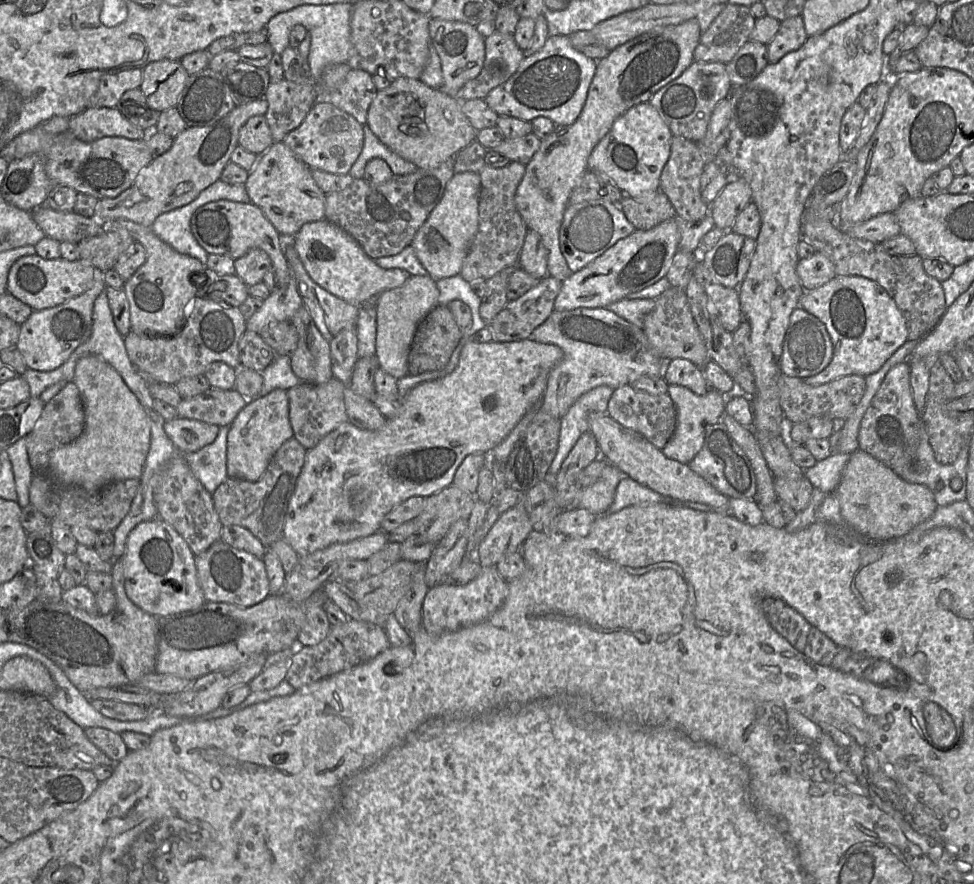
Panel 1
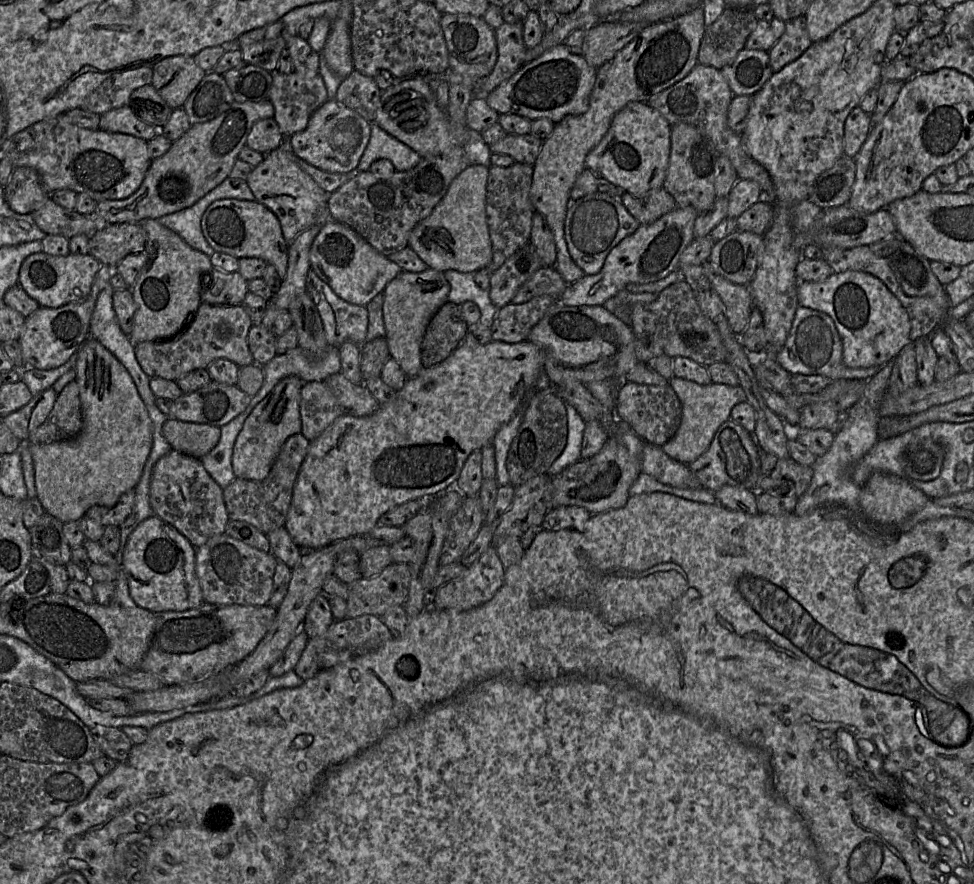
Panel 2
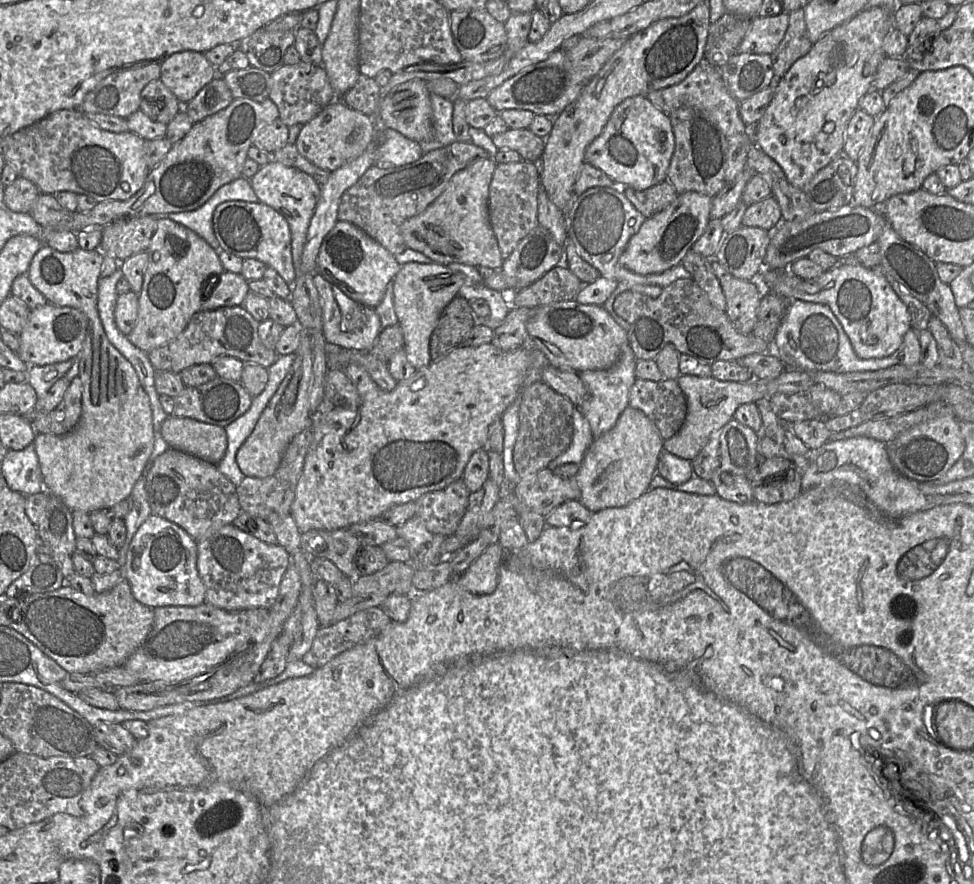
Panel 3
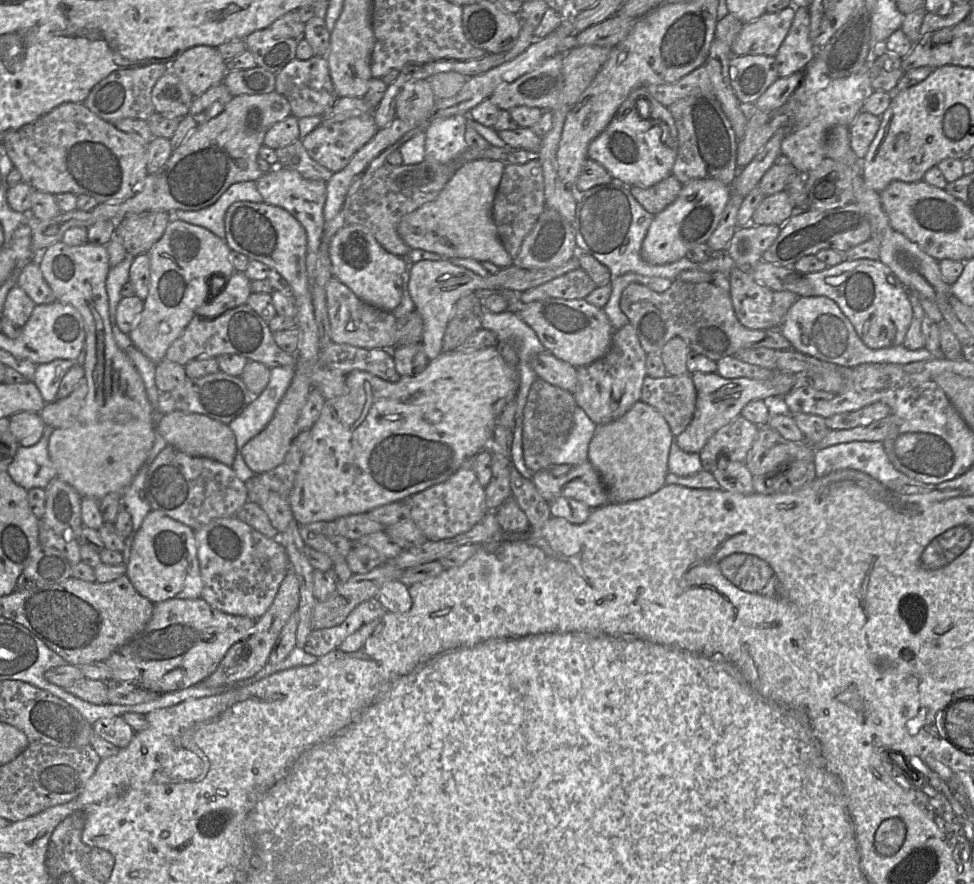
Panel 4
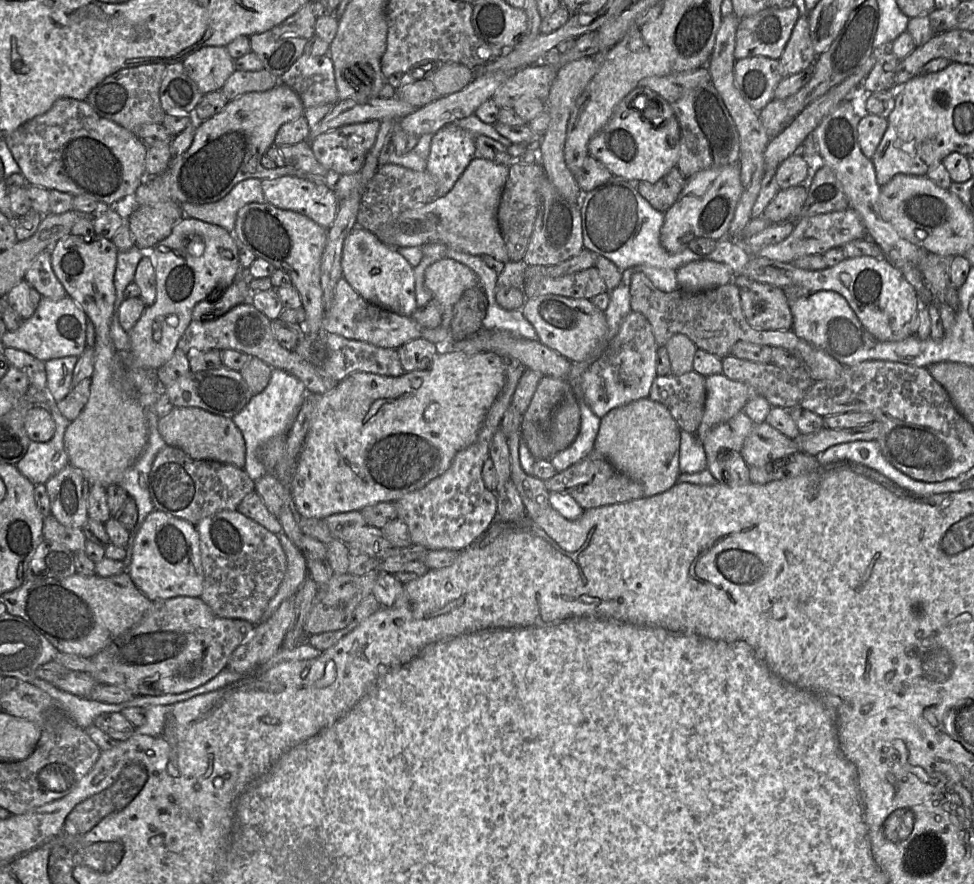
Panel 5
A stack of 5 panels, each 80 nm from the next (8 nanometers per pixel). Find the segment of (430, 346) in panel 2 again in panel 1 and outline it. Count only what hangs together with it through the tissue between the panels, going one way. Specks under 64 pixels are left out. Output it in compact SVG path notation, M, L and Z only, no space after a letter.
M437 305L417 327L408 354L408 375L444 368L462 337L463 330L448 307Z

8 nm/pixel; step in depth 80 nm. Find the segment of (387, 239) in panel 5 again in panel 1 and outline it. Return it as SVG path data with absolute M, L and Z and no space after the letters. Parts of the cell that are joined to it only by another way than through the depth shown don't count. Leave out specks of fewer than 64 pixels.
M479 172L455 173L446 185L441 200L411 242L419 261L436 282L460 274L463 260L478 230L480 189Z

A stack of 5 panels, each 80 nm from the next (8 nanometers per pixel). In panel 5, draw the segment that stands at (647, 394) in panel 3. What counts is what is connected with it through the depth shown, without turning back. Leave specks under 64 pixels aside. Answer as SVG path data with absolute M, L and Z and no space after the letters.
M693 370L682 375L657 375L648 398L663 404L681 431L695 433L704 413L705 376Z

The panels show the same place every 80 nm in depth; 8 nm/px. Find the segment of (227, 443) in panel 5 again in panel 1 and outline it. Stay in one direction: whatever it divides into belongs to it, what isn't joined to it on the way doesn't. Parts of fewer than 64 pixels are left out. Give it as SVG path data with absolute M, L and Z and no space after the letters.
M176 417L164 423L164 431L181 452L195 452L211 444L220 426L196 419Z

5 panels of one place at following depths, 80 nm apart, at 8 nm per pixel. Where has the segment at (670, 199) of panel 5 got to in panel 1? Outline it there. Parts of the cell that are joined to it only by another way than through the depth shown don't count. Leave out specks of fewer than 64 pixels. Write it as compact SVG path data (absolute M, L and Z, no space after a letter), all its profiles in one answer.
M660 190L640 198L623 195L619 205L636 230L649 230L666 220L676 218L674 206Z

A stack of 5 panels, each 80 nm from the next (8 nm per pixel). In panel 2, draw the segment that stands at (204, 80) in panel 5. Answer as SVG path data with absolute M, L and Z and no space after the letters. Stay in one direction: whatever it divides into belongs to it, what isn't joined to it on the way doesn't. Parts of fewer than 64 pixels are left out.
M177 55L161 59L152 65L151 85L172 108L183 104L206 75L192 56Z

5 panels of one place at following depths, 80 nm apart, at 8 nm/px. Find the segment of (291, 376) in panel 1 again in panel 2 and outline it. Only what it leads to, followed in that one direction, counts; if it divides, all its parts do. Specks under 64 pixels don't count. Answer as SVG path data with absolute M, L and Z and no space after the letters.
M298 346L285 354L276 356L262 366L264 383L260 390L251 397L251 402L244 411L250 414L255 403L269 393L282 379L298 376L303 382L325 381L329 376L341 371L339 351L330 346L319 355L309 354Z

